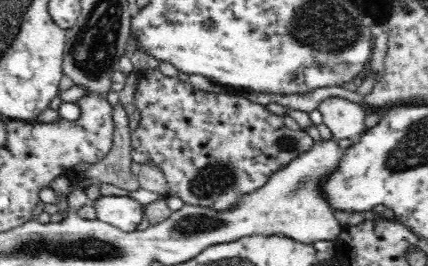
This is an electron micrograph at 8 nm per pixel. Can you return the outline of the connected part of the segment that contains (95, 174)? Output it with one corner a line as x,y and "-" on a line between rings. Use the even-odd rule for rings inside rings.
120,102
114,105
113,120
115,123
115,134
113,134
113,150
105,160
93,166
81,164
77,171
81,176
96,178
101,183
113,184
121,190
137,190
140,188
138,179
131,171
133,164
131,156
131,126
129,112

